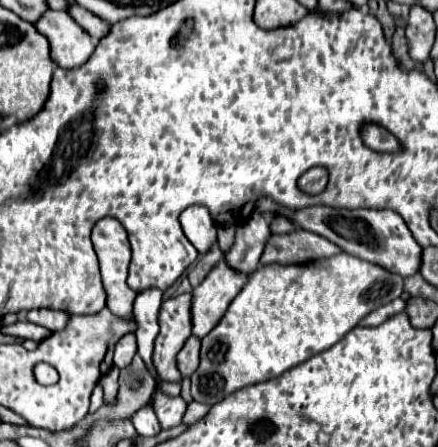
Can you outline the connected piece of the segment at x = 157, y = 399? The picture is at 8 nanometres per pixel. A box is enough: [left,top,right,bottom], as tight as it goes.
[154,393,186,429]

